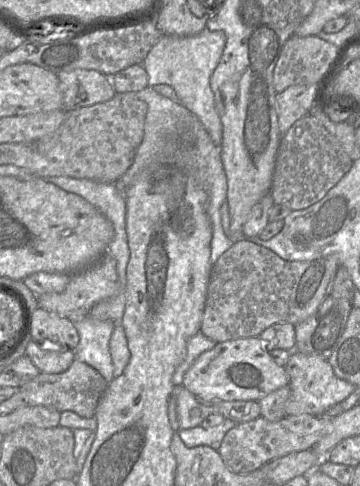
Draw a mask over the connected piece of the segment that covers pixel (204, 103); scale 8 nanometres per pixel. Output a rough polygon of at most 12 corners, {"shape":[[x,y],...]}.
{"shape":[[163,35],[141,63],[168,84],[216,145],[223,129],[210,78],[226,35]]}

